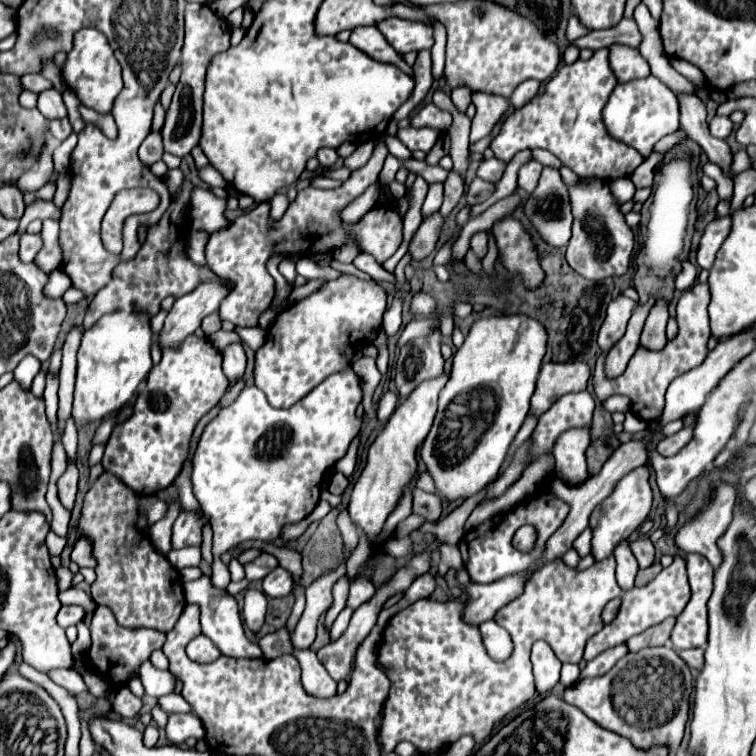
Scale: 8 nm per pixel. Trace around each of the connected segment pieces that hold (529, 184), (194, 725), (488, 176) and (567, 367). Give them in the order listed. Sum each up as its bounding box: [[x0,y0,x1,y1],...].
[[519,160,543,192],[165,714,205,744],[477,158,507,182],[529,362,591,418]]

